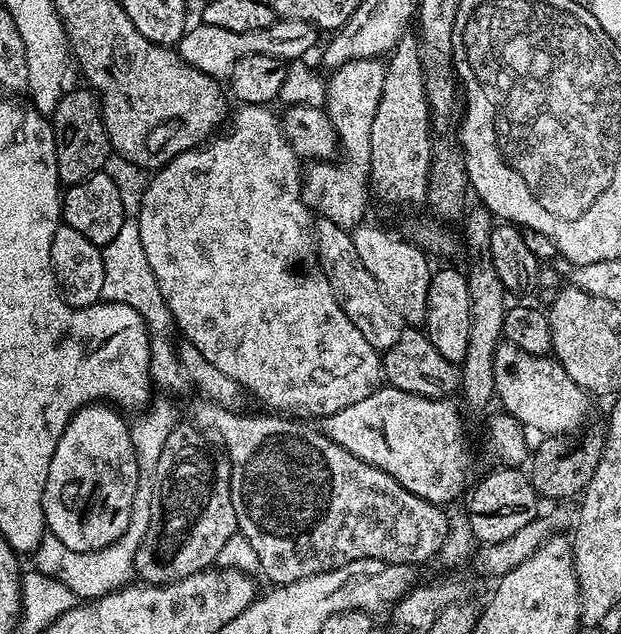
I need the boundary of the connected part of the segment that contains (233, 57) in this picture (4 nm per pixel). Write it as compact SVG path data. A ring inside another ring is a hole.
M277 18L266 29L254 29L254 33L230 33L230 29L214 29L214 25L189 26L178 44L178 54L194 69L206 73L211 79L224 81L231 76L234 65L242 57L251 55L269 55L285 61L300 61L304 54L316 43L318 31L315 26L297 19Z

